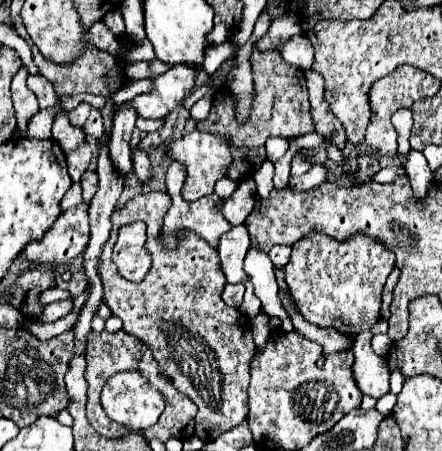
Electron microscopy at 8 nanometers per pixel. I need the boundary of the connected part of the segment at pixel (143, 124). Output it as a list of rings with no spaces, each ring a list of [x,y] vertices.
[[[140,117],[140,119],[136,121],[136,127],[140,129],[142,135],[154,133],[154,131],[158,131],[162,125],[164,125],[164,119],[142,119],[142,117]]]

